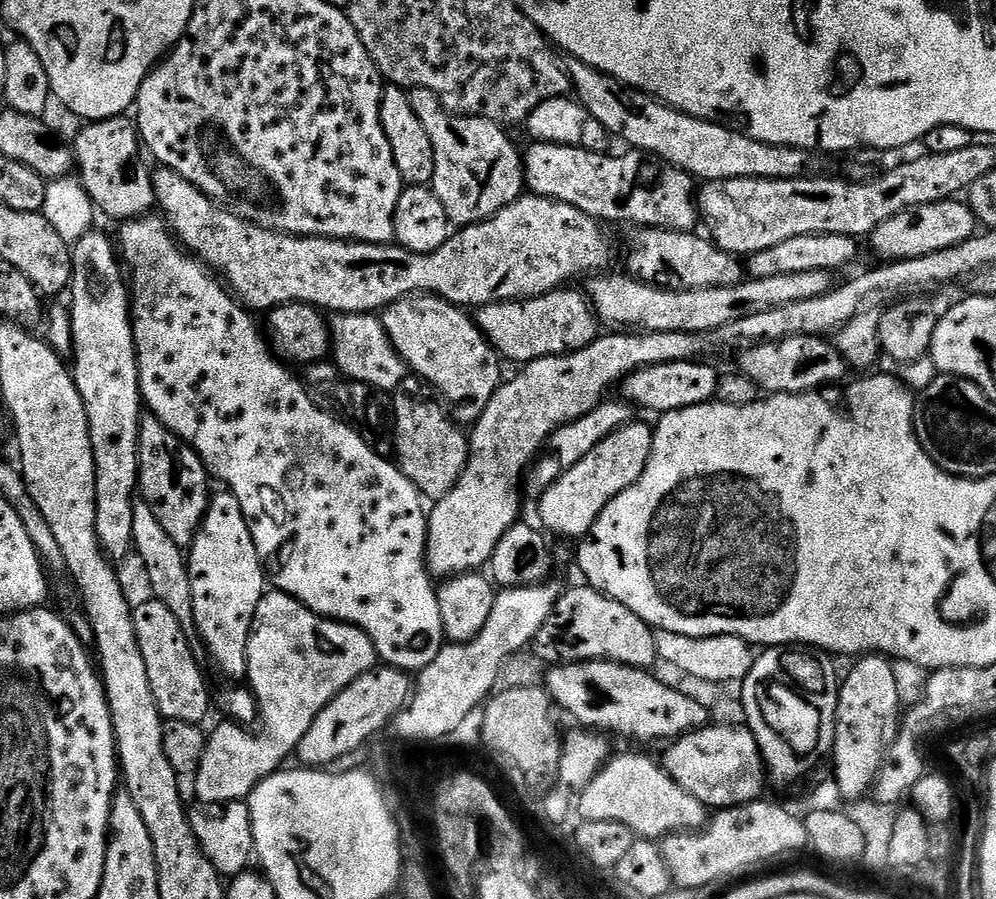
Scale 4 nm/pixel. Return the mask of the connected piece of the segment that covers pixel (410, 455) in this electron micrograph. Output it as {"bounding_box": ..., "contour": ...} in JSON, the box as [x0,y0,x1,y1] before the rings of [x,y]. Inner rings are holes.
{"bounding_box":[394,396,469,501],"contour":[[[408,396],[395,397],[396,436],[394,460],[406,478],[414,482],[420,495],[429,501],[442,499],[458,482],[468,461],[469,433],[464,432],[436,404],[419,404]]]}

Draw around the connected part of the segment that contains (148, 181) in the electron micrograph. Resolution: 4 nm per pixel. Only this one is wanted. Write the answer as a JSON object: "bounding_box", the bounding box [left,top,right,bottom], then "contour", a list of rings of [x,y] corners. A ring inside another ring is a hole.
{"bounding_box":[74,115,157,222],"contour":[[[122,115],[111,116],[109,120],[88,122],[83,127],[76,136],[76,144],[74,143],[74,164],[78,172],[80,168],[78,179],[88,191],[92,203],[103,215],[105,212],[115,222],[139,220],[140,217],[149,215],[157,207],[156,191],[152,185],[152,172],[140,157],[142,141],[135,123],[127,115]]]}

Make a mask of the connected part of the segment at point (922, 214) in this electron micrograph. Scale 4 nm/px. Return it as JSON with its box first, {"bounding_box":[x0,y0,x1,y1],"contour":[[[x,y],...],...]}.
{"bounding_box":[870,198,978,262],"contour":[[[960,198],[934,202],[894,214],[890,222],[882,222],[872,231],[870,243],[884,262],[922,258],[922,254],[934,254],[934,250],[946,250],[946,246],[958,246],[977,235],[978,221],[972,208]]]}

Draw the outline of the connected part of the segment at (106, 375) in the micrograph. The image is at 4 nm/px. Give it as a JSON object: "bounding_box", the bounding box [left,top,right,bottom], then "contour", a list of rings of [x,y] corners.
{"bounding_box":[70,230,142,562],"contour":[[[93,230],[71,245],[71,250],[70,371],[74,386],[82,398],[82,406],[86,406],[90,426],[90,446],[96,471],[94,490],[98,542],[109,560],[119,562],[127,552],[133,551],[134,506],[138,503],[140,483],[138,437],[142,397],[136,343],[132,333],[130,284],[113,237],[111,240],[106,233]]]}

